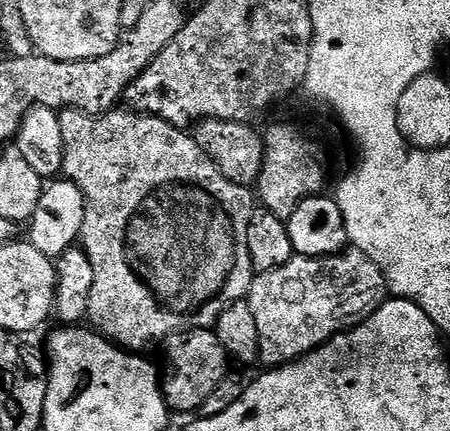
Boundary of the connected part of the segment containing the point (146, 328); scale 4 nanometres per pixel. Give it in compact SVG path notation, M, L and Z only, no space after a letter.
M66 108L60 113L63 146L65 147L63 176L75 186L79 186L81 193L85 196L85 217L79 244L84 248L93 267L93 281L87 313L88 323L117 347L134 354L141 354L146 351L144 348L157 343L160 345L168 341L169 337L180 332L190 332L193 328L212 329L217 323L219 314L223 314L227 306L248 297L249 287L253 285L255 273L251 266L251 250L247 250L247 226L251 226L251 218L255 211L255 196L246 185L228 180L215 166L215 162L211 162L211 158L203 154L203 150L194 142L188 131L168 124L165 120L160 120L158 116L146 116L132 110L121 111L114 110L105 112L102 116L89 116L85 112Z

